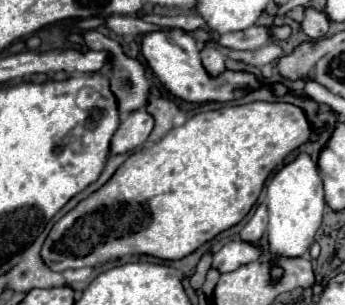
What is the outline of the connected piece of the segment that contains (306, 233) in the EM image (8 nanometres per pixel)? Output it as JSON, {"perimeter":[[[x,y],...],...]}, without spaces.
{"perimeter":[[[300,153],[292,163],[284,165],[284,169],[280,169],[274,175],[266,191],[266,205],[268,205],[268,215],[270,215],[270,221],[268,221],[270,253],[278,255],[276,261],[302,257],[314,241],[314,235],[322,223],[322,211],[326,207],[324,187],[318,175],[318,167],[306,153]]]}

